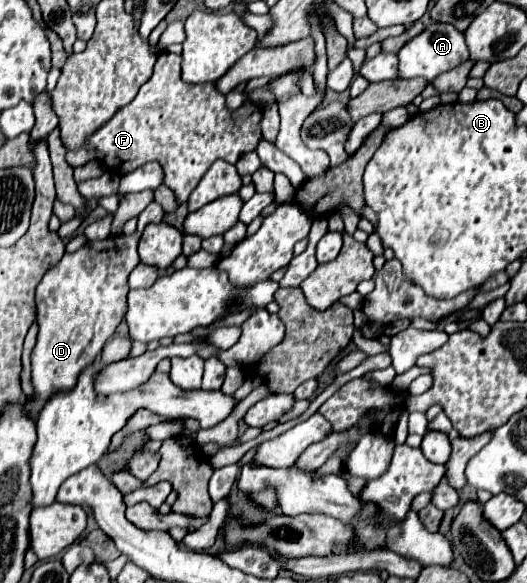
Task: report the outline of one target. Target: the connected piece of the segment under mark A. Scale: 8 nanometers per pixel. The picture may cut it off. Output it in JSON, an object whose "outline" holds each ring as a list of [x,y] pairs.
{"outline":[[[431,23],[421,35],[411,39],[403,49],[399,51],[399,75],[401,79],[413,79],[413,77],[423,77],[427,81],[433,81],[437,75],[461,65],[463,61],[469,59],[469,51],[465,47],[465,35],[457,31],[453,25],[445,23]]]}

